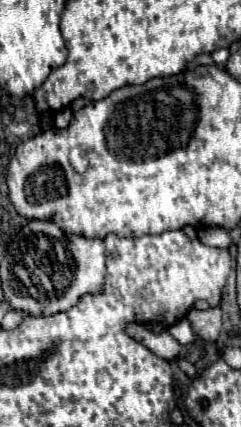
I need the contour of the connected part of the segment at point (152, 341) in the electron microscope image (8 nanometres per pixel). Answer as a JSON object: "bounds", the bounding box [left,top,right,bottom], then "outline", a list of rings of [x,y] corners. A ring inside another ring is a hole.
{"bounds":[125,324,181,360],"outline":[[[129,324],[125,326],[125,332],[135,338],[137,342],[141,342],[143,346],[147,346],[153,354],[165,358],[165,360],[173,360],[179,352],[181,352],[181,344],[165,330],[161,334],[155,334],[155,332],[149,332],[147,328],[143,328],[141,324]]]}

